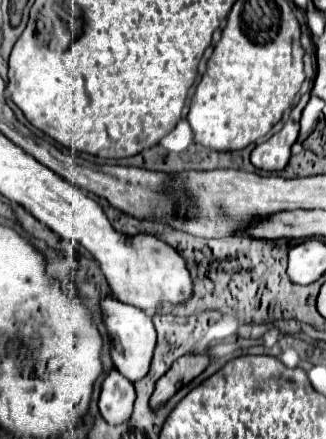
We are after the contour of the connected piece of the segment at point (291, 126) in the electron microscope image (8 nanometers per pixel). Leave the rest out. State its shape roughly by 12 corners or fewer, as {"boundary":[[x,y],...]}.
{"boundary":[[298,109],[280,133],[256,145],[250,161],[262,171],[280,171],[298,137]]}

